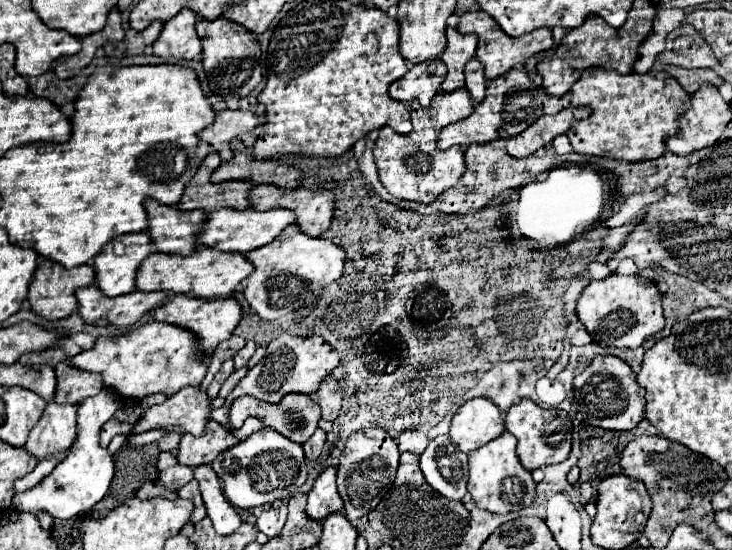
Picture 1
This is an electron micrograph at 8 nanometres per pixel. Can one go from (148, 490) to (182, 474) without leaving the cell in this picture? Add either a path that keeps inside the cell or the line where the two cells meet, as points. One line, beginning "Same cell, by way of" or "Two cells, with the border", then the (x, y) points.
Two cells, with the border (157, 481), (161, 482), (168, 490), (178, 492)

